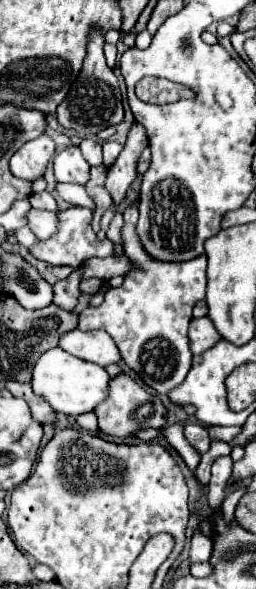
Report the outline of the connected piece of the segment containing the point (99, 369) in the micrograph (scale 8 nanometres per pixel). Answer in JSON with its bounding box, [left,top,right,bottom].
[31,348,109,416]

